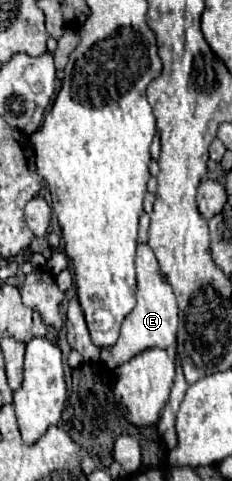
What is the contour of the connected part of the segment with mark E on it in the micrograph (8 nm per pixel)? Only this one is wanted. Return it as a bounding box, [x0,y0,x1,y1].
[101,243,177,369]

